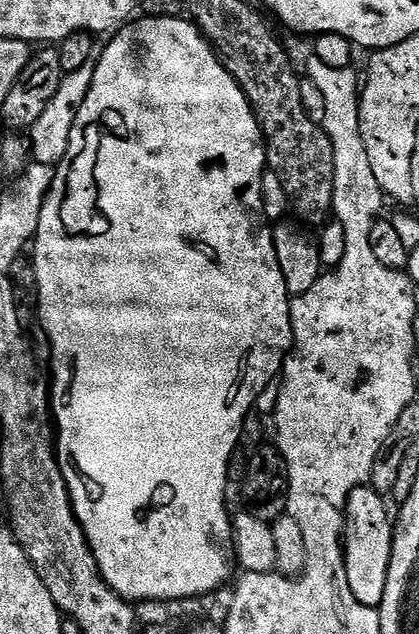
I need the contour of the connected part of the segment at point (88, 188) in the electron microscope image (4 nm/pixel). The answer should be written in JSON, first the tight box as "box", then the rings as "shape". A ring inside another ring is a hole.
{"box":[30,16,292,602],"shape":[[[144,16],[144,17],[143,17],[143,18],[136,18],[136,19],[133,19],[133,20],[132,20],[132,21],[131,21],[131,22],[129,22],[129,23],[127,23],[127,24],[125,24],[125,25],[124,25],[124,27],[123,27],[123,28],[121,28],[121,29],[119,29],[119,31],[117,31],[117,32],[116,32],[116,33],[115,33],[115,35],[113,35],[113,36],[112,36],[112,37],[111,37],[111,39],[109,39],[109,40],[112,40],[112,41],[110,41],[110,42],[109,42],[109,44],[108,44],[108,45],[106,45],[106,46],[105,46],[105,48],[104,48],[104,53],[102,53],[102,54],[101,54],[101,52],[100,52],[100,53],[99,53],[99,56],[98,56],[98,59],[97,59],[97,60],[96,60],[96,61],[95,61],[95,65],[96,65],[96,69],[95,69],[95,70],[94,70],[94,82],[93,82],[93,83],[92,83],[92,85],[91,85],[91,86],[90,86],[90,94],[86,94],[86,102],[82,102],[82,110],[78,110],[78,118],[74,118],[74,130],[70,130],[70,146],[69,146],[69,147],[68,147],[68,149],[67,149],[67,150],[66,150],[66,158],[65,158],[65,159],[64,159],[64,161],[62,161],[62,163],[60,163],[60,165],[59,165],[59,166],[58,166],[58,167],[57,167],[57,168],[56,168],[56,177],[55,177],[55,178],[54,178],[54,182],[53,182],[53,183],[52,183],[52,188],[51,188],[51,190],[50,190],[50,191],[49,191],[49,192],[48,192],[48,196],[47,196],[47,198],[45,198],[45,199],[44,199],[44,205],[43,205],[43,206],[42,206],[42,218],[41,218],[41,219],[40,219],[40,221],[39,221],[39,222],[38,222],[38,230],[37,230],[37,231],[36,231],[36,238],[35,238],[35,241],[34,241],[34,247],[33,247],[33,248],[32,248],[32,249],[31,249],[31,252],[30,252],[30,259],[31,259],[31,261],[32,261],[32,263],[33,263],[33,264],[35,264],[35,265],[36,265],[36,291],[37,291],[37,293],[38,293],[38,305],[39,305],[39,304],[40,304],[40,320],[41,320],[41,322],[42,322],[42,323],[44,323],[44,332],[45,332],[45,334],[46,334],[46,335],[48,335],[48,340],[49,340],[49,342],[50,342],[50,343],[52,343],[52,372],[53,372],[53,374],[54,374],[54,375],[56,375],[56,381],[55,381],[55,380],[54,380],[54,379],[53,379],[53,380],[52,380],[52,381],[51,381],[51,384],[50,384],[50,411],[51,411],[51,413],[52,413],[52,415],[53,415],[53,417],[54,417],[54,428],[55,428],[55,431],[56,431],[56,433],[55,433],[55,437],[56,437],[56,456],[57,456],[57,457],[58,457],[58,458],[59,458],[59,459],[60,459],[60,469],[61,469],[61,470],[62,470],[62,474],[63,474],[63,475],[64,475],[64,477],[65,477],[65,478],[66,478],[66,486],[67,486],[67,487],[68,487],[68,493],[69,493],[69,494],[70,494],[70,498],[71,498],[71,499],[72,499],[72,509],[73,509],[73,510],[74,510],[74,511],[76,511],[76,516],[77,516],[77,518],[78,518],[78,519],[79,519],[79,520],[80,520],[80,525],[82,525],[82,526],[83,526],[83,528],[84,528],[84,533],[85,533],[85,534],[86,534],[86,538],[87,538],[87,539],[88,539],[88,545],[90,545],[90,547],[91,547],[91,548],[92,548],[92,553],[93,553],[93,554],[94,554],[94,558],[95,558],[95,559],[96,559],[96,561],[97,561],[97,562],[98,562],[98,566],[99,566],[99,567],[100,567],[100,573],[101,573],[101,574],[102,574],[102,578],[103,578],[103,579],[104,579],[104,581],[105,581],[105,582],[107,582],[107,583],[108,583],[108,584],[109,584],[109,586],[111,586],[111,587],[112,587],[112,588],[113,588],[113,589],[114,589],[114,590],[115,590],[115,592],[117,592],[117,593],[118,593],[118,595],[119,595],[119,596],[120,596],[120,597],[122,597],[122,598],[123,598],[123,599],[124,599],[124,600],[127,600],[127,601],[129,601],[129,602],[137,602],[137,601],[136,601],[136,600],[188,600],[188,599],[190,599],[190,598],[191,598],[191,596],[204,596],[204,595],[206,595],[206,594],[207,594],[207,592],[216,592],[216,591],[218,591],[218,590],[219,590],[219,588],[220,588],[220,587],[222,587],[222,586],[223,586],[223,584],[224,584],[224,583],[226,583],[226,582],[227,582],[227,580],[228,580],[228,579],[230,579],[230,580],[229,580],[229,581],[231,581],[231,580],[232,580],[232,579],[233,579],[233,576],[232,576],[232,568],[233,568],[233,569],[234,569],[234,561],[235,561],[235,559],[236,559],[236,543],[235,543],[235,542],[234,542],[234,538],[233,538],[233,537],[232,537],[232,516],[231,516],[231,515],[230,515],[230,511],[229,511],[229,512],[228,512],[228,508],[227,508],[227,506],[226,506],[226,505],[224,505],[224,499],[226,499],[226,498],[227,498],[227,496],[228,496],[228,491],[230,491],[230,485],[229,485],[229,482],[228,482],[228,463],[229,463],[229,462],[230,462],[230,458],[231,458],[231,457],[232,457],[232,452],[233,452],[233,451],[234,451],[234,449],[236,449],[236,445],[237,445],[237,444],[239,444],[239,442],[240,442],[240,431],[241,431],[241,430],[242,430],[242,426],[243,426],[243,425],[244,425],[244,420],[245,420],[245,419],[246,419],[246,418],[247,418],[247,417],[248,417],[248,416],[249,416],[249,415],[250,415],[250,413],[251,413],[251,412],[252,412],[252,411],[253,411],[253,409],[255,409],[255,408],[252,408],[252,407],[254,407],[254,406],[255,406],[255,404],[256,404],[256,399],[258,399],[258,398],[259,398],[259,396],[260,396],[260,395],[262,395],[262,394],[263,394],[263,392],[264,392],[264,391],[266,391],[266,390],[267,390],[267,388],[268,388],[268,387],[270,387],[270,386],[271,386],[271,384],[272,384],[272,379],[274,379],[274,380],[273,380],[273,384],[274,384],[274,381],[275,381],[275,380],[276,380],[276,379],[277,379],[277,377],[279,377],[279,376],[280,376],[280,375],[281,375],[281,372],[282,372],[282,369],[283,369],[283,366],[284,366],[284,362],[285,362],[285,360],[287,360],[287,359],[288,359],[288,353],[289,353],[289,352],[291,352],[291,351],[292,351],[292,302],[291,302],[291,299],[290,299],[290,295],[289,295],[289,292],[288,292],[288,290],[287,290],[287,286],[286,286],[286,280],[285,280],[285,279],[284,279],[284,278],[283,278],[283,274],[282,274],[282,268],[281,268],[281,266],[280,266],[280,265],[279,265],[279,262],[278,262],[278,253],[277,253],[277,251],[276,251],[276,250],[275,250],[275,240],[274,240],[274,238],[273,238],[273,237],[272,237],[272,229],[273,229],[273,225],[272,225],[272,224],[271,224],[271,223],[270,223],[270,221],[269,221],[269,218],[268,218],[268,215],[266,215],[266,214],[265,214],[265,212],[264,212],[264,207],[263,207],[263,206],[262,206],[262,178],[263,178],[263,177],[264,177],[264,174],[265,174],[265,171],[266,171],[266,169],[267,169],[267,168],[268,168],[268,149],[267,149],[267,148],[265,148],[265,146],[264,146],[264,135],[263,135],[263,134],[262,134],[262,130],[261,130],[261,129],[260,129],[260,124],[259,124],[259,123],[258,123],[258,122],[257,122],[257,121],[256,121],[256,115],[255,115],[255,114],[254,114],[254,113],[252,113],[252,107],[251,107],[251,106],[250,106],[250,102],[249,102],[249,101],[248,101],[248,99],[247,99],[247,98],[246,98],[246,94],[245,94],[245,93],[244,93],[244,91],[243,91],[243,90],[241,90],[241,88],[240,88],[240,87],[239,87],[239,86],[238,86],[238,82],[234,82],[234,78],[233,78],[233,77],[232,77],[232,75],[231,75],[231,74],[230,74],[230,73],[229,73],[229,72],[228,72],[228,71],[227,71],[227,70],[225,70],[225,69],[224,69],[224,67],[223,67],[223,66],[222,66],[222,62],[221,62],[221,61],[220,61],[220,60],[219,60],[219,59],[218,59],[218,57],[217,57],[217,56],[216,56],[216,52],[215,52],[215,50],[213,50],[213,48],[212,48],[212,47],[210,47],[210,45],[208,45],[208,40],[207,40],[207,38],[206,38],[206,37],[204,37],[204,35],[202,35],[202,33],[201,33],[201,32],[200,32],[200,29],[199,29],[199,28],[197,28],[197,27],[196,27],[196,25],[195,25],[195,24],[193,24],[193,23],[192,23],[192,21],[191,21],[191,19],[188,19],[188,18],[181,18],[181,17],[180,17],[180,16]]]}

